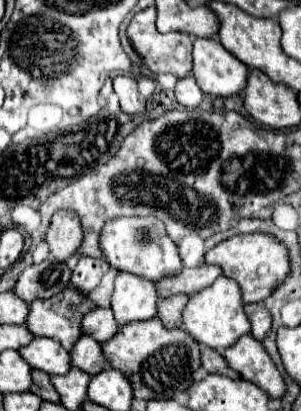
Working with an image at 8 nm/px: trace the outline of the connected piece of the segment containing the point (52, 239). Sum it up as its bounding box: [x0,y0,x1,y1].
[45,211,83,261]

